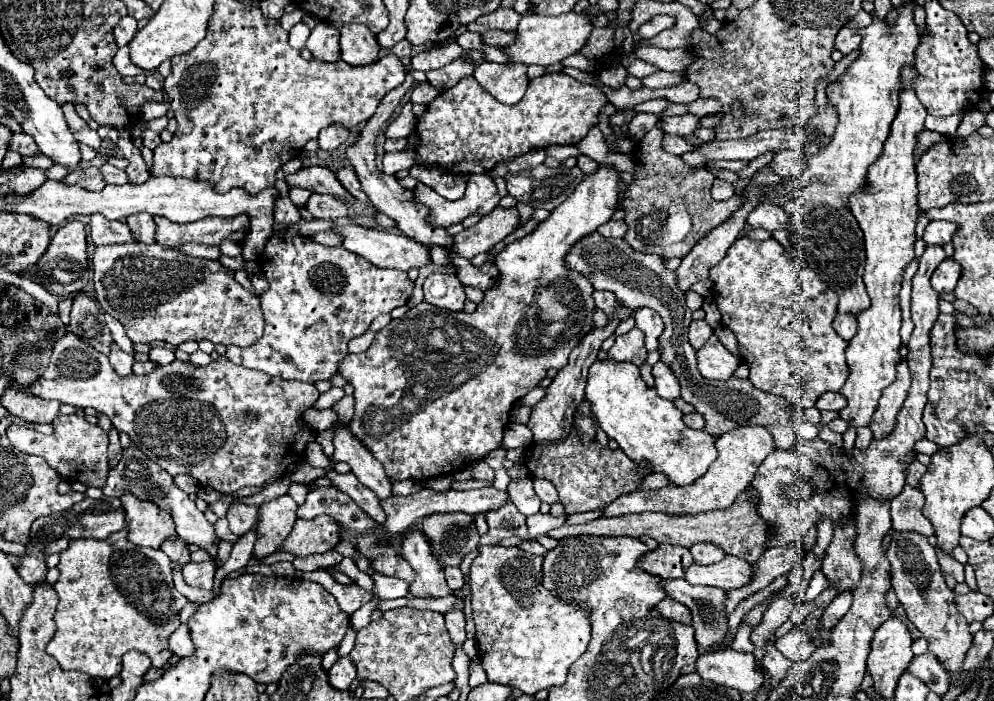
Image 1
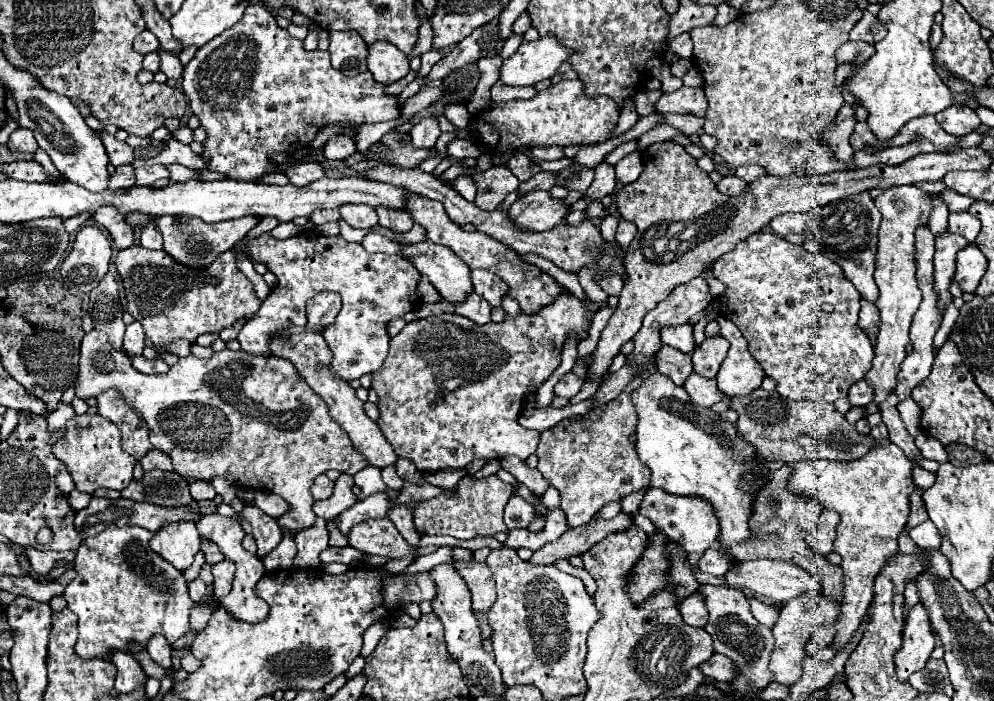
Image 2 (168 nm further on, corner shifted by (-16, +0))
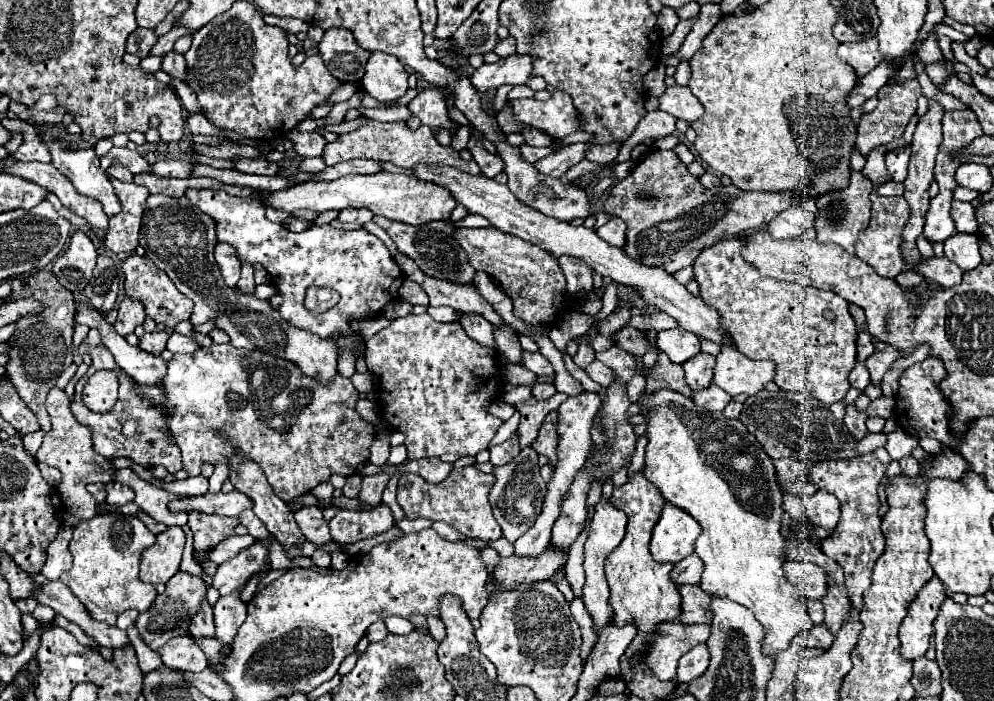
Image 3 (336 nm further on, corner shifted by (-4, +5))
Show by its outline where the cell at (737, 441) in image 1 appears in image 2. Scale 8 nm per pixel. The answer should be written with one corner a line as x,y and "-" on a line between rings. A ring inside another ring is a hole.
648,489
640,505
640,513
652,519
652,523
670,537
670,541
684,549
686,563
694,569
698,567
698,557
688,555
704,555
704,551
710,549
718,539
720,525
716,517
712,517
712,507
700,497
676,497
672,493
664,493
662,489

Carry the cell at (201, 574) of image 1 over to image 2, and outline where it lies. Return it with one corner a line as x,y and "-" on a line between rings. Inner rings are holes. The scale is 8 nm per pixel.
220,561
212,567
212,573
214,573
214,595
222,599
232,589
232,577
236,573
236,565
232,565
232,561

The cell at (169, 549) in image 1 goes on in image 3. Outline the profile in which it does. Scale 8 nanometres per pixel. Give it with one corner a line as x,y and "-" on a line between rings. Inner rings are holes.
202,600
200,610
190,618
190,636
214,636
214,620
212,620
212,606
208,600

